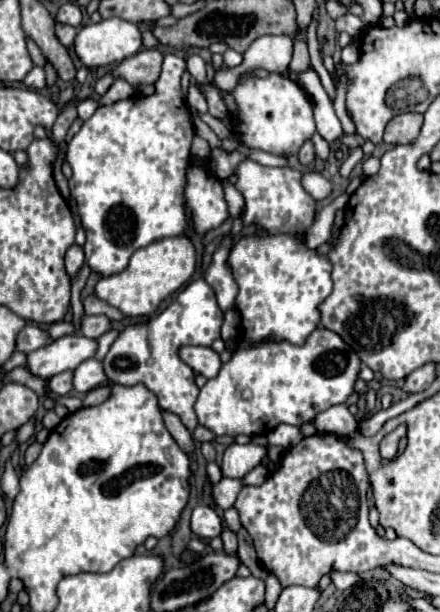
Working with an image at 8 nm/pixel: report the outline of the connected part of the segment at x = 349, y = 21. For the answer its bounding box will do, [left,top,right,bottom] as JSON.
[335,16,363,38]

